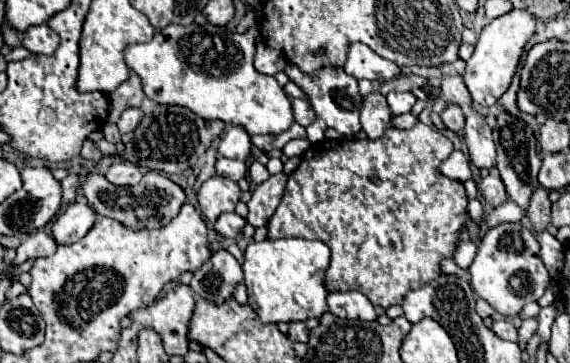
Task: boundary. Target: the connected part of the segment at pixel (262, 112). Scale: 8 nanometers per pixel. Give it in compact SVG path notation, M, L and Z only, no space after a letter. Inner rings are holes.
M167 25L149 43L125 49L127 65L139 75L149 99L165 105L189 107L203 119L221 119L243 127L249 135L279 135L293 125L291 99L275 77L257 73L253 67L257 27L247 33L231 33L227 27Z

